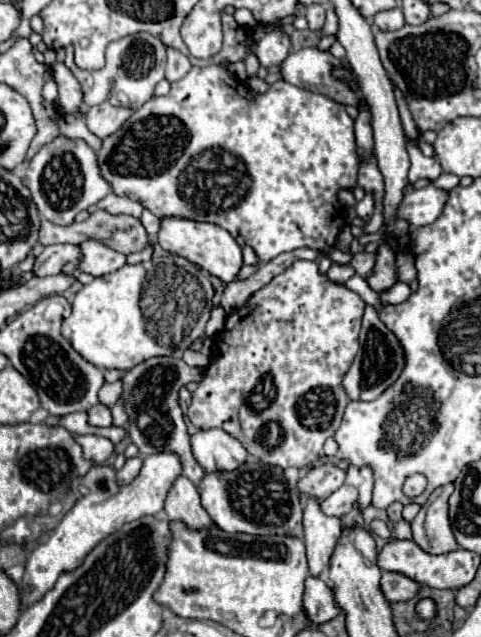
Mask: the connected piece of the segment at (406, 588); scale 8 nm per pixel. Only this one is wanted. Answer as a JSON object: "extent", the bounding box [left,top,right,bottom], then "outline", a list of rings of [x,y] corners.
{"extent":[380,571,422,603],"outline":[[[386,571],[386,573],[382,573],[380,587],[384,591],[384,597],[390,603],[396,603],[396,601],[408,601],[408,599],[416,597],[416,593],[418,593],[418,589],[422,585],[416,583],[414,579],[406,577],[406,575],[400,575],[400,573],[394,573],[394,571]]]}

